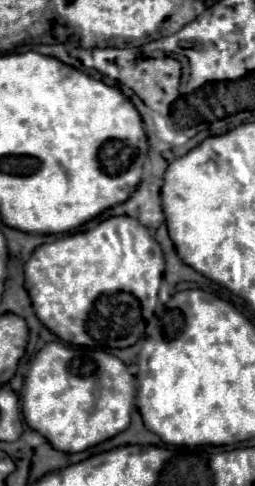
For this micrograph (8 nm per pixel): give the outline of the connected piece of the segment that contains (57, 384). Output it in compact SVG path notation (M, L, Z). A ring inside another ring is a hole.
M50 342L36 354L26 376L22 414L28 426L40 432L56 450L82 452L128 428L134 396L134 378L116 356Z

